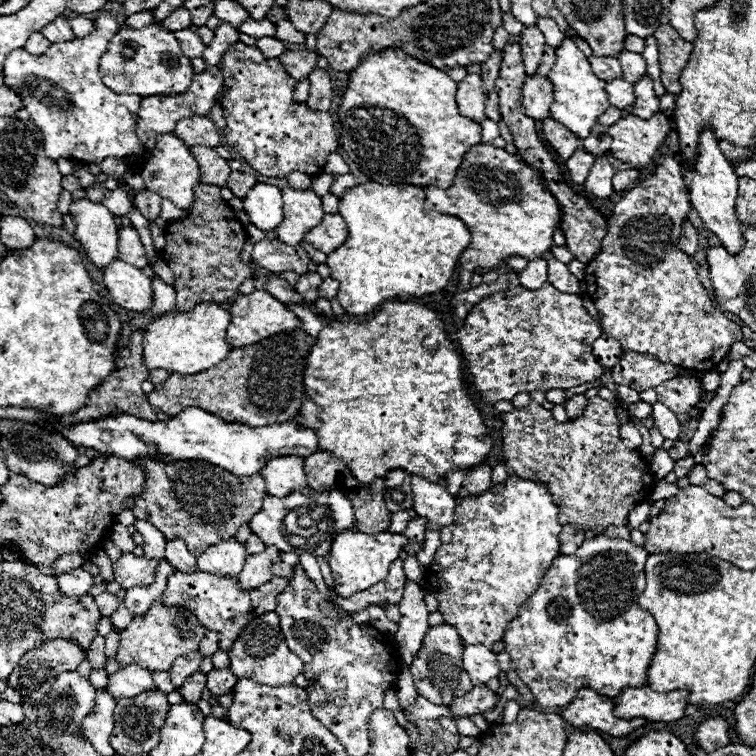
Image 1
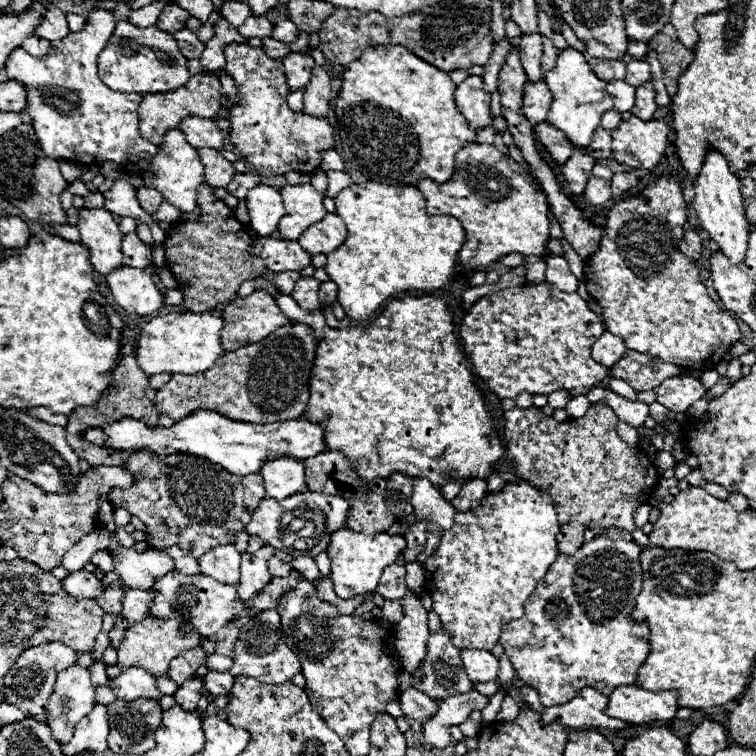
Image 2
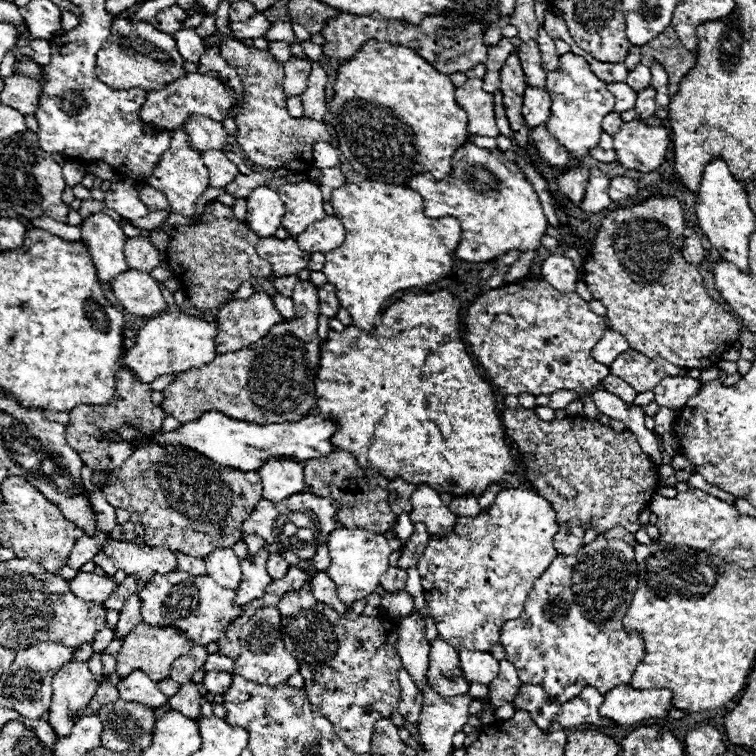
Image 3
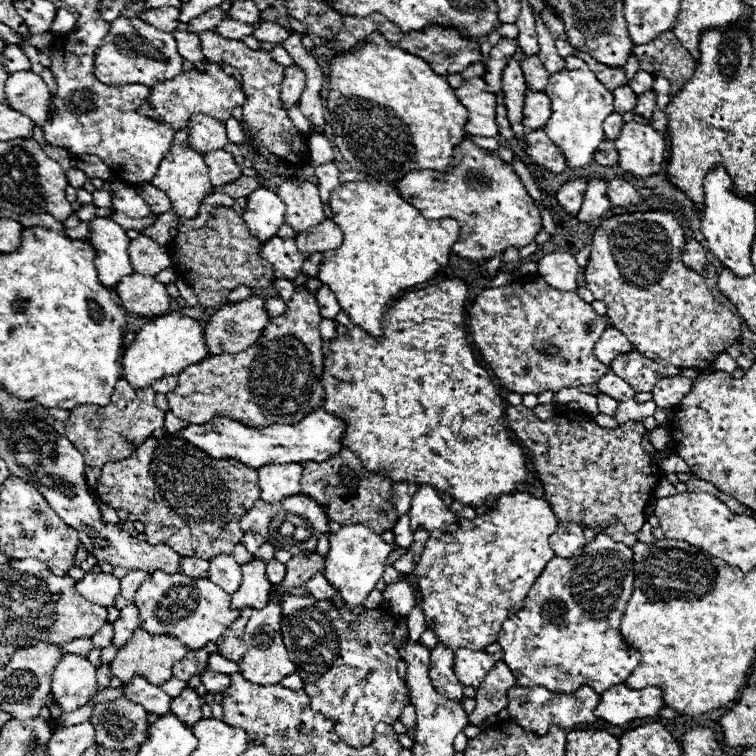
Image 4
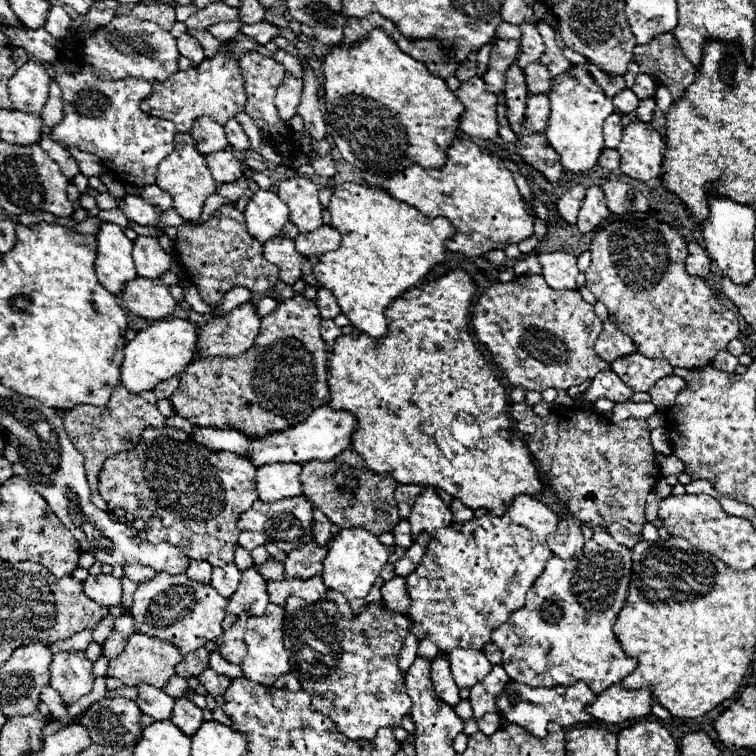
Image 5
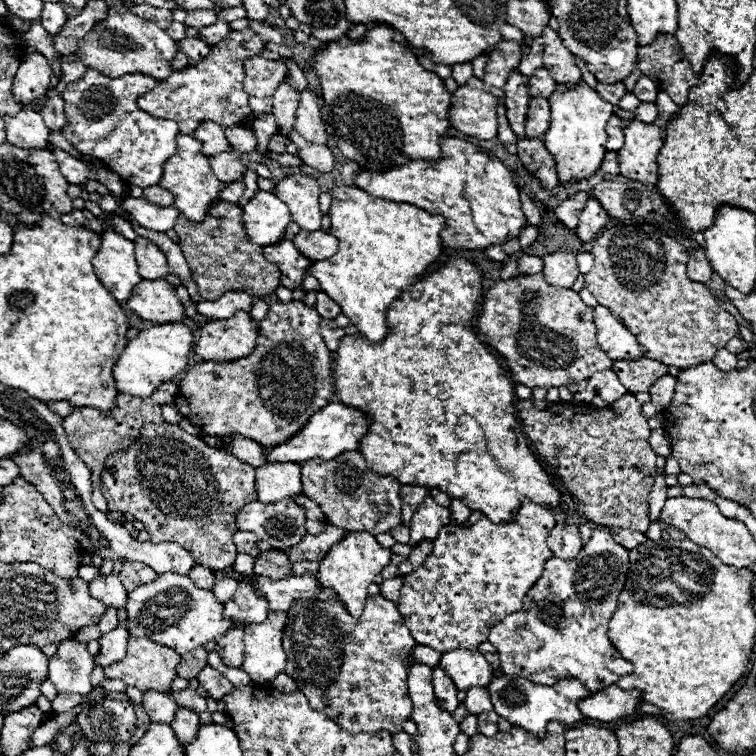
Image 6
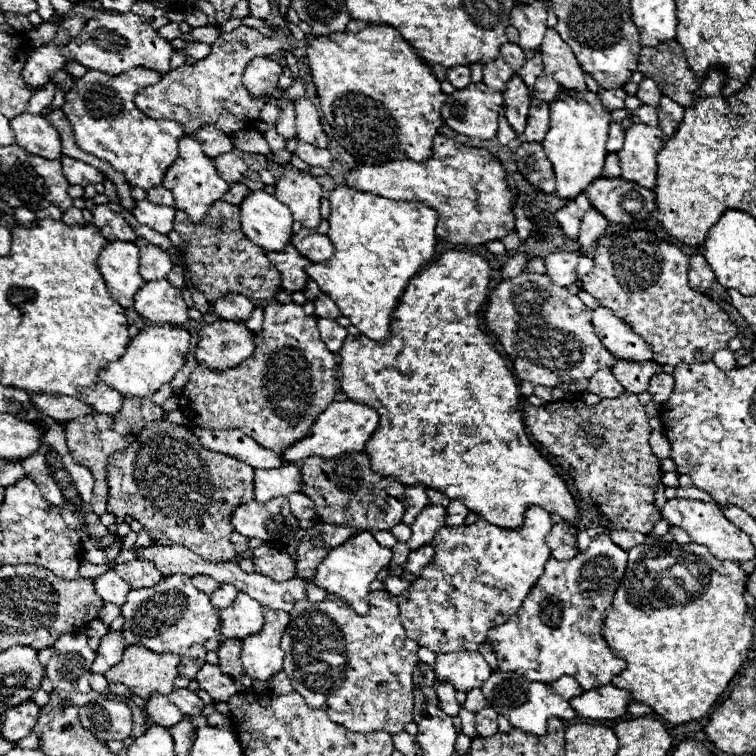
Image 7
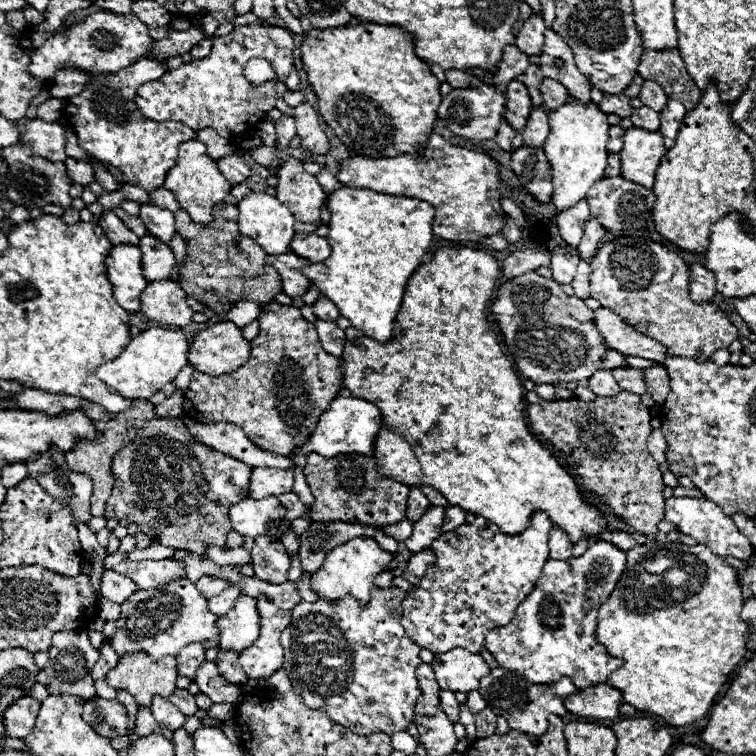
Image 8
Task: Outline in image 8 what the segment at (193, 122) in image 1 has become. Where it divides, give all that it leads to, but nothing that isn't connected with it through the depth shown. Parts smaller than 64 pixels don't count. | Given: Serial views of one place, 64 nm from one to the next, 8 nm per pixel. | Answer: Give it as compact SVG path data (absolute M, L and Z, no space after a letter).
M212 128L198 130L198 136L196 136L196 140L200 140L200 142L204 142L204 144L206 144L208 156L210 156L212 160L218 160L218 156L226 156L226 154L234 152L232 144L230 144L226 138L218 136L218 132L214 132Z

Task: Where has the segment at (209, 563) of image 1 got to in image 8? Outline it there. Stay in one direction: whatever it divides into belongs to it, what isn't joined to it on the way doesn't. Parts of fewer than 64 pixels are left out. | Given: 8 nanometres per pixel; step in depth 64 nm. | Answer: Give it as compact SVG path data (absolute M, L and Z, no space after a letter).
M230 586L230 588L226 588L226 592L214 596L214 600L208 600L208 608L216 616L224 616L228 610L234 608L238 596L240 596L240 590L236 586Z

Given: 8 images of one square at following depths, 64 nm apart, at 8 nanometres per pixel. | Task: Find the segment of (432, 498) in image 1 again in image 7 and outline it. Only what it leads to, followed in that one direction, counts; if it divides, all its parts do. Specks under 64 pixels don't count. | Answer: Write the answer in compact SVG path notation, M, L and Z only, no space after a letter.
M428 504L422 510L422 516L418 516L418 520L414 520L414 524L410 524L412 536L406 542L406 546L410 550L418 550L424 544L430 544L432 538L436 536L436 532L440 528L444 528L444 522L446 522L446 508L436 506L436 504Z

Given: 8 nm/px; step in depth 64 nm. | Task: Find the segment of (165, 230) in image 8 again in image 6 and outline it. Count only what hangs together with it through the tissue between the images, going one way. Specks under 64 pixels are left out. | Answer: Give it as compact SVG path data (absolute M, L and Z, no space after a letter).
M126 198L122 204L134 216L134 220L144 228L156 232L168 232L174 228L174 220L178 216L178 210L174 206L160 208L144 198Z

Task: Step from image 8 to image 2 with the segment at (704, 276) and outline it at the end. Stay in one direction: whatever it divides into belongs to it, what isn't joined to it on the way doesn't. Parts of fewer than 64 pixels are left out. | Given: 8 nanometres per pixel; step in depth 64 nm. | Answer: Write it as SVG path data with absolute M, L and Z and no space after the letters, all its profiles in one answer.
M688 230L688 232L684 234L682 244L680 244L678 248L680 248L680 252L682 252L684 256L688 256L688 258L692 258L692 260L696 262L696 260L700 258L700 252L702 252L702 242L700 242L700 236L698 236L696 232Z

